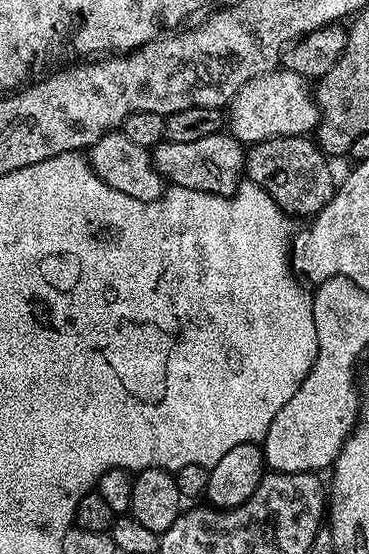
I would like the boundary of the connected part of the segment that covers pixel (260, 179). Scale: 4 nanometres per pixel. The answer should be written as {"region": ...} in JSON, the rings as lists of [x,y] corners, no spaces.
{"region":[[[277,137],[269,141],[250,144],[245,151],[245,175],[256,183],[288,215],[314,217],[335,195],[337,175],[331,172],[332,160],[324,155],[314,138]]]}

